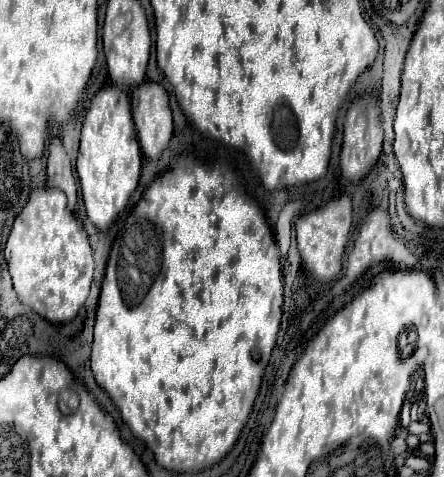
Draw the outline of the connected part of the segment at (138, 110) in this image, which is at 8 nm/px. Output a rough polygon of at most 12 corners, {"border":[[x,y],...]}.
{"border":[[143,82],[131,110],[143,154],[159,160],[173,136],[165,88]]}

